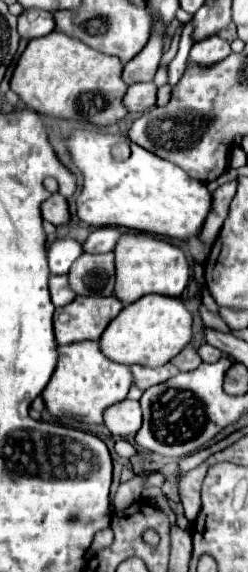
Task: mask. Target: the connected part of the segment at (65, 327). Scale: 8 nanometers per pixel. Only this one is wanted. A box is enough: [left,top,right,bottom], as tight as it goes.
[53,297,123,345]

